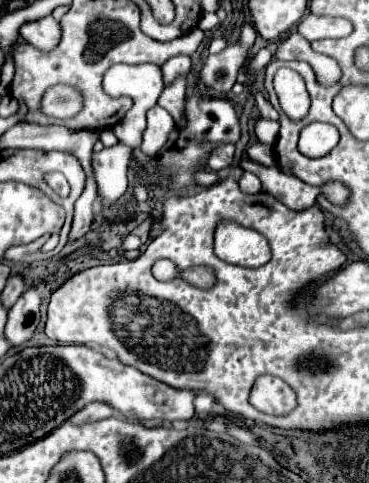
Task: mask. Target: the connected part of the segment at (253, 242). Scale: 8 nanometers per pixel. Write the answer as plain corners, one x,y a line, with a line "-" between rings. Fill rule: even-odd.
236,223
218,225
214,251
226,263
242,267
260,267
270,259
268,241
264,239
264,235

